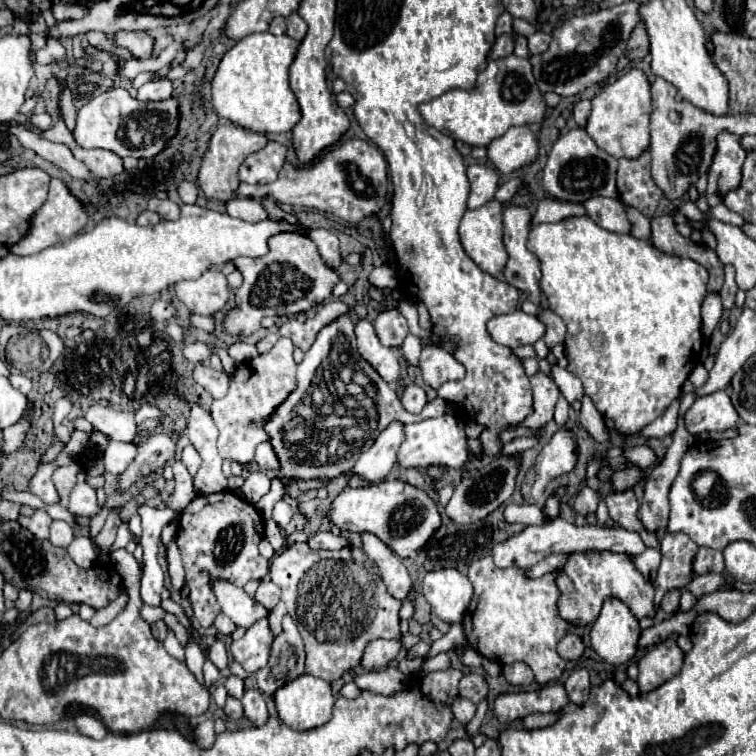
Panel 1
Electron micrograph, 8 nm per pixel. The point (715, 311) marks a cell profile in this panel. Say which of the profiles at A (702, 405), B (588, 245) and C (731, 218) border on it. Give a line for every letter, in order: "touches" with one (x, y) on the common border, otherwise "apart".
A: apart
B: touches (700, 317)
C: apart

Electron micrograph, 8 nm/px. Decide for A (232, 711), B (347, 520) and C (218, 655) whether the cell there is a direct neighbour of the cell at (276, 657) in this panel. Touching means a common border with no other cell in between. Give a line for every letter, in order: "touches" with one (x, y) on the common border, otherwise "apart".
A: apart
B: apart
C: apart

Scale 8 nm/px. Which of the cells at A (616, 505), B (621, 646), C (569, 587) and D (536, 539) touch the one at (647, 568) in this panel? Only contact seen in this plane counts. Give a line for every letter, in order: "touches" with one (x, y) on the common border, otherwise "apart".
A: apart
B: apart
C: touches (639, 571)
D: touches (640, 552)

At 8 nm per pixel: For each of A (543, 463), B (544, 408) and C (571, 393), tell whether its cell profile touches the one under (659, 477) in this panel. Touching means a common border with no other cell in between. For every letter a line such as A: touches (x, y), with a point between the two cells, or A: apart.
A: apart
B: apart
C: apart

